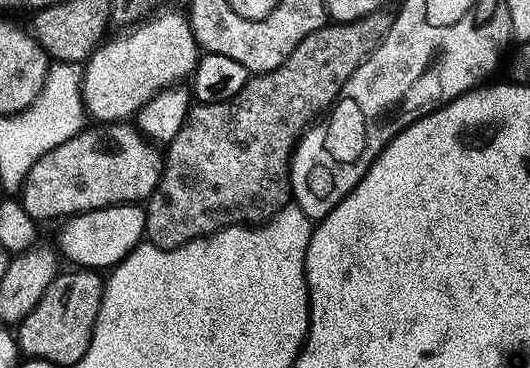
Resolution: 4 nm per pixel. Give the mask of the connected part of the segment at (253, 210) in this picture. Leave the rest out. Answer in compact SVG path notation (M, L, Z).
M380 17L364 19L361 31L356 22L318 25L293 49L282 66L250 77L232 102L202 102L190 109L183 128L168 143L161 179L155 192L144 203L144 237L152 245L173 250L194 238L203 238L227 226L260 224L278 210L290 205L289 163L302 134L326 113L325 109L342 97L347 80L375 52L385 38Z

